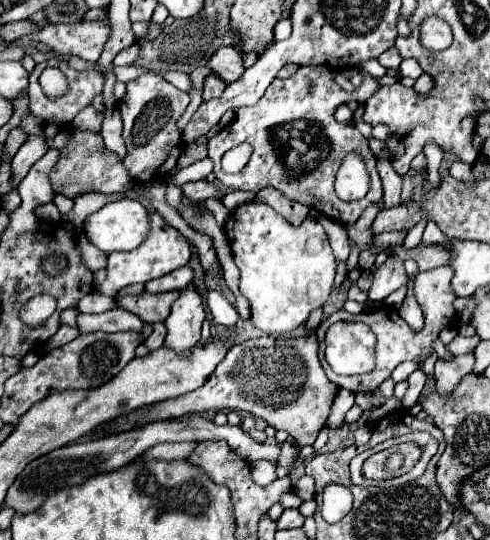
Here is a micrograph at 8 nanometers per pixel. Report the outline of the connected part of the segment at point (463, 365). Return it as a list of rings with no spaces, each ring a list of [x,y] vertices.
[[[460,355],[454,361],[436,361],[436,391],[440,395],[448,395],[454,391],[454,387],[460,383],[460,379],[468,373],[472,373],[474,367],[474,355]]]

